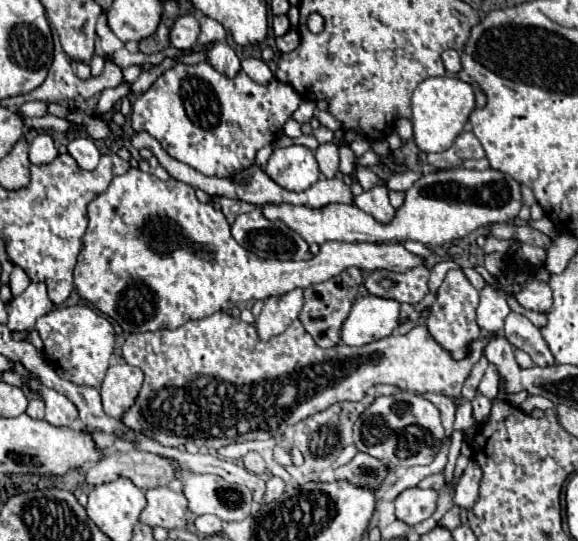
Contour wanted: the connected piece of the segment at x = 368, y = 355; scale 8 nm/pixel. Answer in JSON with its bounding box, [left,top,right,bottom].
[122,312,494,450]

